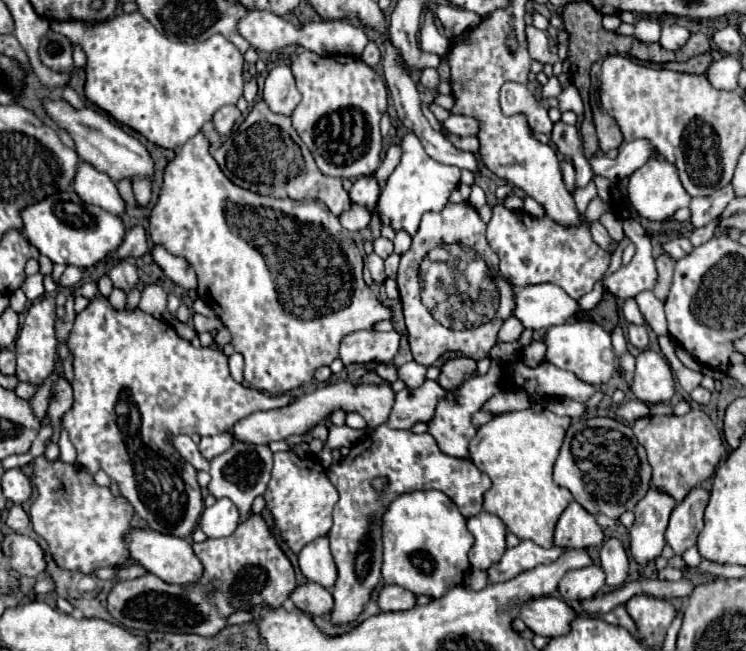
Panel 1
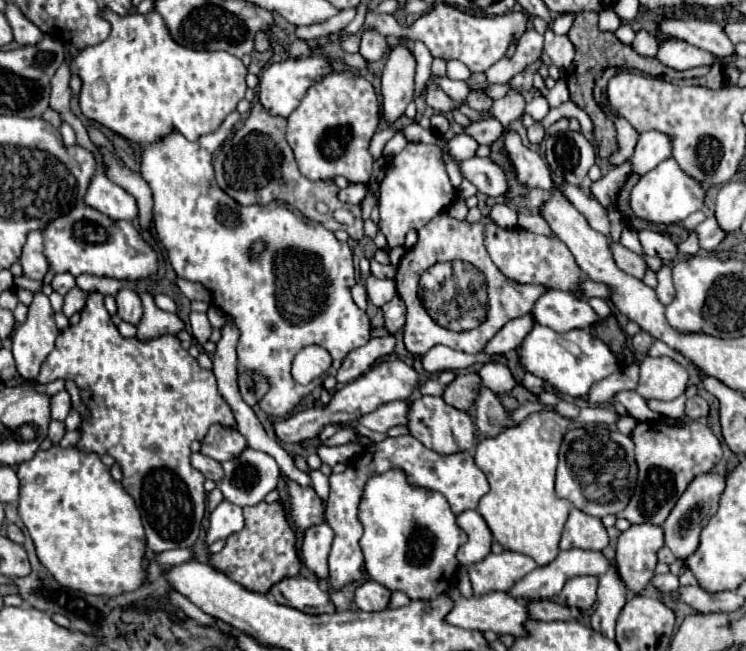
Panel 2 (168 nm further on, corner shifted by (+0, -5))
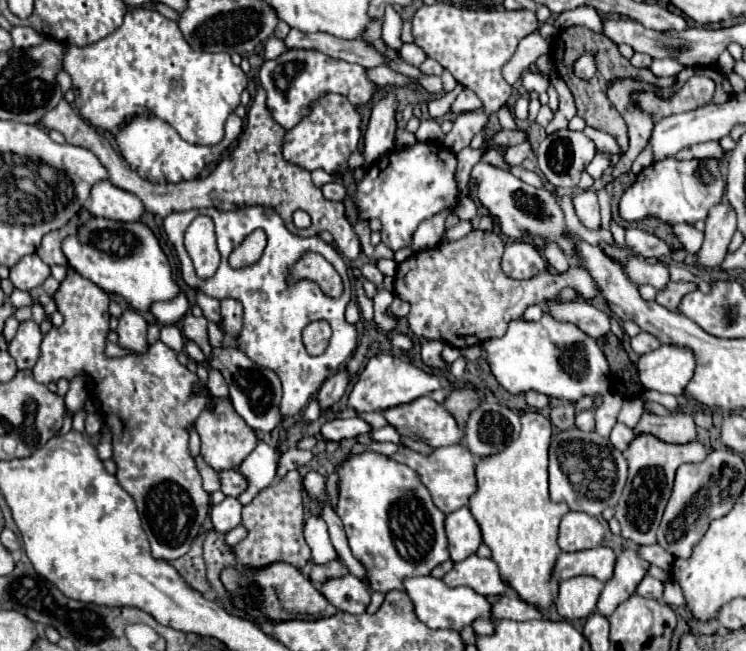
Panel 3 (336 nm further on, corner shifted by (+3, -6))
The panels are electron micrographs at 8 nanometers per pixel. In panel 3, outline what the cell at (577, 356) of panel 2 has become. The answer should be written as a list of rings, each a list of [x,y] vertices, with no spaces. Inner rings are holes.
[[[544,314],[538,322],[510,322],[502,338],[492,338],[482,348],[492,366],[492,374],[512,394],[536,390],[550,398],[576,402],[584,394],[602,394],[608,390],[610,366],[596,340],[578,326],[556,322],[550,314]]]

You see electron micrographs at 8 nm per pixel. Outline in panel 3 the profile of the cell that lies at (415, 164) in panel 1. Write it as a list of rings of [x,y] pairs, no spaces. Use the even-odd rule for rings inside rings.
[[[416,142],[410,148],[398,148],[388,154],[388,166],[370,166],[356,188],[356,206],[362,218],[380,218],[382,242],[390,250],[410,246],[416,226],[436,212],[456,204],[458,190],[454,182],[456,156],[440,144]]]

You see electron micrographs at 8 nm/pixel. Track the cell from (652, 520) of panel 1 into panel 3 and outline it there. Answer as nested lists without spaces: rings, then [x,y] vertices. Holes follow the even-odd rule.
[[[626,546],[616,556],[614,576],[604,584],[596,610],[610,616],[622,602],[626,602],[646,576],[650,564],[638,556],[638,546]]]

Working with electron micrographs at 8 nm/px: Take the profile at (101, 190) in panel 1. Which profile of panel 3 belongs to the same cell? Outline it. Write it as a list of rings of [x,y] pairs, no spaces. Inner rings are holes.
[[[106,180],[94,184],[90,192],[88,210],[94,216],[120,220],[120,222],[136,222],[144,214],[144,206],[140,198],[136,198],[134,194],[126,190],[112,186]]]

